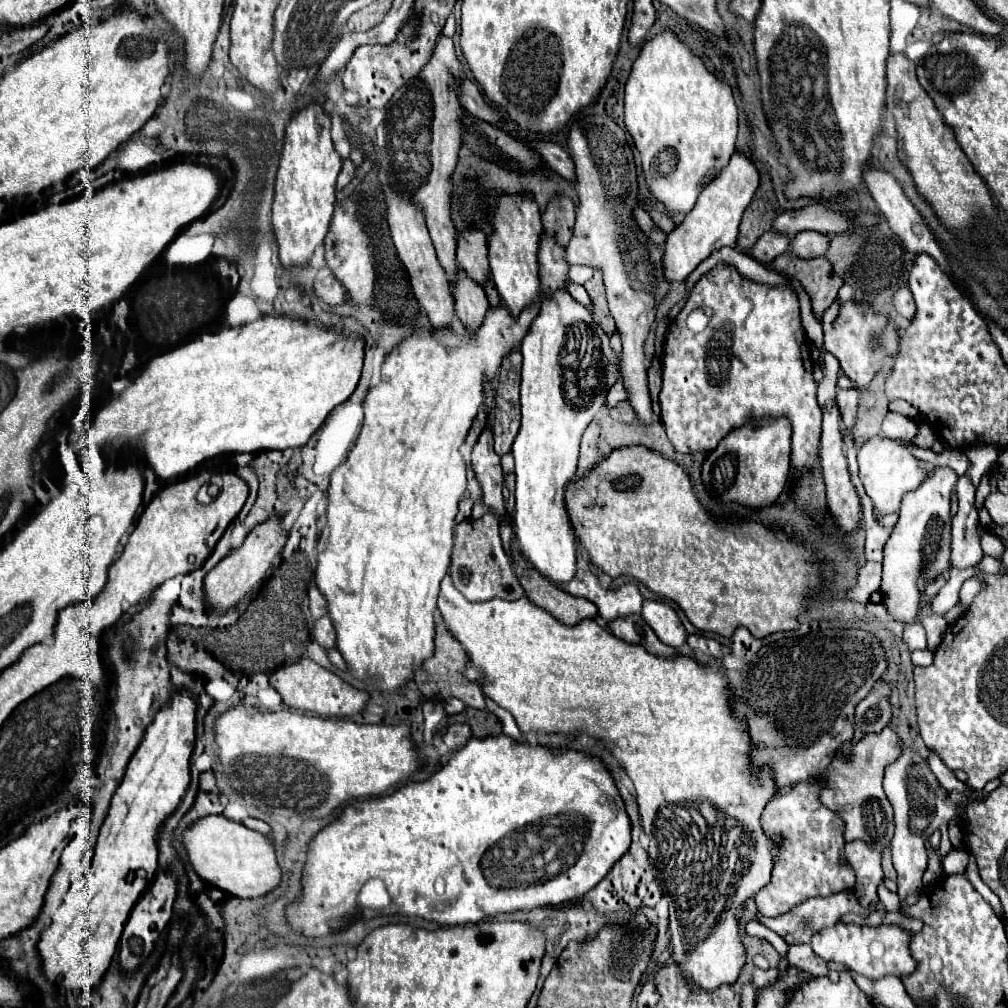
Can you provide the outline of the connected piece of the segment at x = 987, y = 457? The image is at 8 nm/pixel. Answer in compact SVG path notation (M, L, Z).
M974 443L966 449L966 457L968 457L968 471L966 475L972 477L972 485L980 485L980 475L986 475L988 467L992 465L992 461L998 459L998 449L992 445L980 445Z

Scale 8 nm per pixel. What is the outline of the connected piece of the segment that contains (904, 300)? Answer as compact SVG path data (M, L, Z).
M906 285L896 291L896 295L894 295L894 307L896 307L896 311L902 317L906 317L906 319L912 319L914 317L914 307L916 305L914 305L912 293L910 293L910 289Z

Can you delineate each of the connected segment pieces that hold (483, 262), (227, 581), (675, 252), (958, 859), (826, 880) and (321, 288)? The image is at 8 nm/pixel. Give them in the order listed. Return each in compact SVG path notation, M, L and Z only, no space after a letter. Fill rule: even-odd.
M466 231L458 237L458 263L462 269L476 281L478 285L484 287L486 281L490 281L490 265L488 265L488 241L482 231Z
M272 517L266 523L256 525L250 535L246 537L246 541L230 551L210 573L206 573L204 577L204 601L206 601L206 613L210 615L224 615L226 611L230 611L232 607L240 605L240 601L252 591L256 589L262 579L266 577L266 571L270 569L272 559L282 551L286 541L286 535L280 529L280 521L276 517Z
M736 155L730 159L728 167L724 167L724 173L720 173L712 185L706 185L706 189L700 193L696 207L684 217L684 221L668 235L664 245L664 279L668 283L682 283L688 279L688 275L714 251L722 247L734 247L738 225L742 219L744 209L750 205L752 195L758 187L758 171L756 167L744 159L742 155Z
M953 848L945 857L942 857L942 869L946 875L964 873L966 867L968 867L968 853L964 849Z
M816 779L800 781L788 793L772 797L760 817L766 837L780 837L778 847L772 849L772 879L754 895L758 913L764 917L788 913L792 905L800 905L806 897L828 897L844 889L854 889L856 885L856 873L842 857L846 845L844 821L820 803L820 789L822 785Z
M328 275L322 281L314 281L314 293L318 299L322 299L326 305L338 305L346 299L346 293L342 289L342 285L334 279L334 275Z

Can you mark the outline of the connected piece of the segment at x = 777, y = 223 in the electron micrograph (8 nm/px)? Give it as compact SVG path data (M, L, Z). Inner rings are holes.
M814 201L802 209L796 211L786 211L776 215L772 223L772 231L780 235L794 237L796 233L802 231L818 231L818 233L842 233L848 229L848 219L846 213L834 209L834 207L824 207L824 203Z

